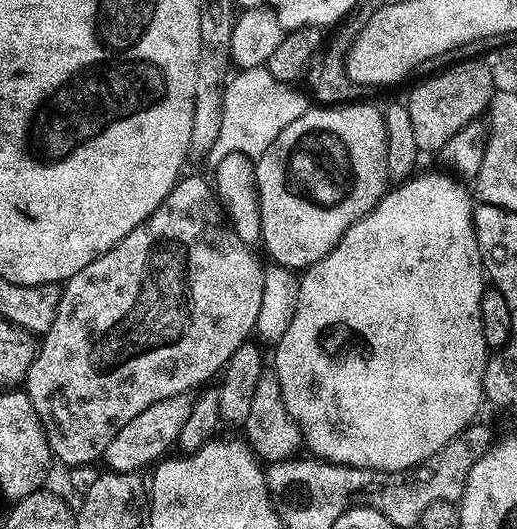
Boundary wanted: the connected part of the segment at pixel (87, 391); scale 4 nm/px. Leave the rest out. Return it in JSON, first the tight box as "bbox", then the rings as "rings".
{"bbox":[22,176,265,468],"rings":[[[184,176],[145,222],[138,224],[138,228],[130,231],[121,242],[115,242],[105,254],[86,264],[82,272],[63,283],[54,324],[50,324],[50,328],[42,335],[41,342],[44,343],[38,346],[38,353],[28,366],[28,373],[24,375],[22,383],[30,404],[34,404],[34,412],[38,412],[38,420],[46,432],[46,440],[57,463],[65,462],[65,467],[71,468],[103,459],[110,440],[114,440],[114,436],[118,436],[118,432],[122,432],[122,428],[126,428],[126,424],[130,424],[130,420],[134,420],[138,412],[146,412],[146,408],[150,408],[150,404],[158,404],[158,400],[195,391],[195,386],[200,388],[211,383],[208,381],[223,371],[237,348],[253,337],[258,308],[262,308],[265,267],[260,266],[259,260],[252,255],[252,250],[253,247],[240,239],[232,223],[228,221],[226,211],[216,197],[213,183],[209,179],[207,182],[204,178]]]}

